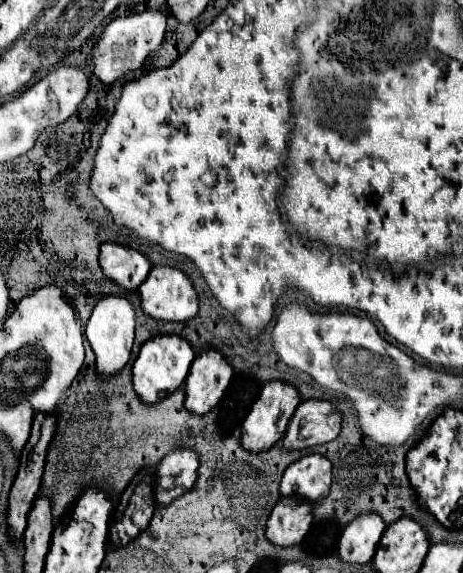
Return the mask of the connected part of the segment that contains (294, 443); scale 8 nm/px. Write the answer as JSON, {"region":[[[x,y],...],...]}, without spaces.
{"region":[[[317,398],[303,400],[289,420],[283,444],[287,450],[301,450],[331,442],[339,436],[341,422],[343,412],[333,402]]]}

